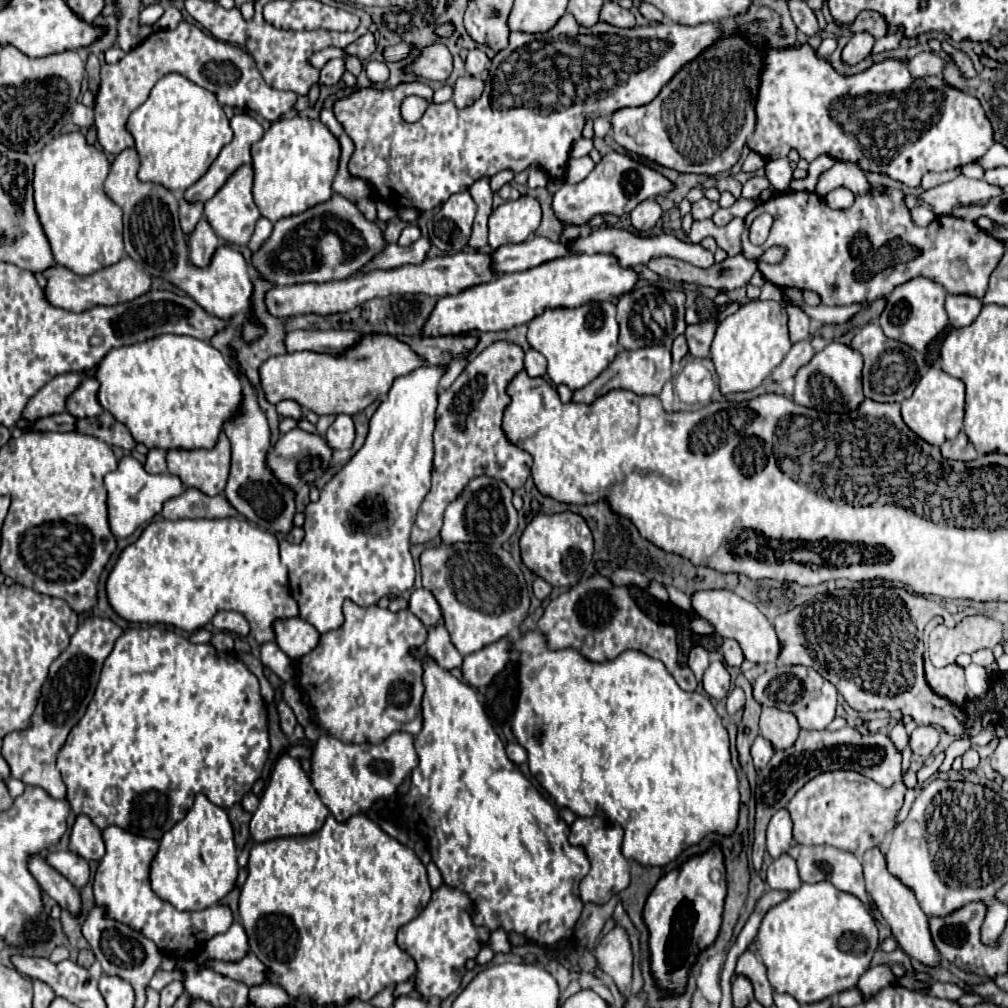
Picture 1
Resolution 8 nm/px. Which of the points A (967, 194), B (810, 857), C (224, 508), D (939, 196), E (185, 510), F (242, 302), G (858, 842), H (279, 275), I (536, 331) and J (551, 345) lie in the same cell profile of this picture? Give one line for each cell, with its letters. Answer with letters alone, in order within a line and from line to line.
A D
B
C E
F
G
H
I J

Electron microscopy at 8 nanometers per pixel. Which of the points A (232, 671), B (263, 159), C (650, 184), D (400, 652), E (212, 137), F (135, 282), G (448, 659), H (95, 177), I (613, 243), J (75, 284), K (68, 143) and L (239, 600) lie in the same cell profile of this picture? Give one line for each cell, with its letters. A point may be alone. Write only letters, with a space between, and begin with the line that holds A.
A
B
C
D
E
F J
G
H K
I
L

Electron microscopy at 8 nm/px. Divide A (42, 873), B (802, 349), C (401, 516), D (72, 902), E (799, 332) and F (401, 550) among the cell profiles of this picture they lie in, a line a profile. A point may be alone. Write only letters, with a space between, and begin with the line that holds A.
A D
B
C F
E

